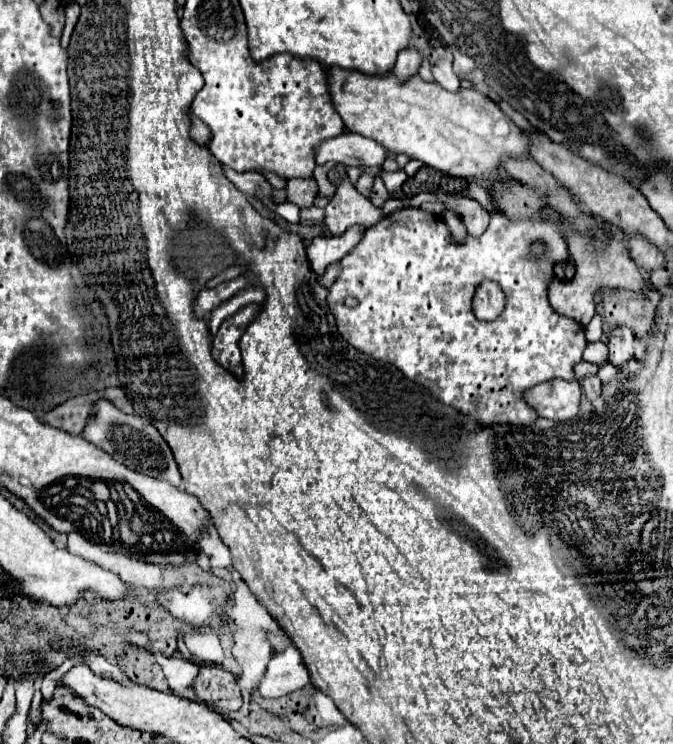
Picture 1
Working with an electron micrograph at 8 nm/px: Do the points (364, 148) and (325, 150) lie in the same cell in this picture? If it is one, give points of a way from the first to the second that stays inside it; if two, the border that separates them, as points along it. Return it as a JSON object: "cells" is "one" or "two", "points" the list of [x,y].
{"cells":"one","points":[[341,143]]}

